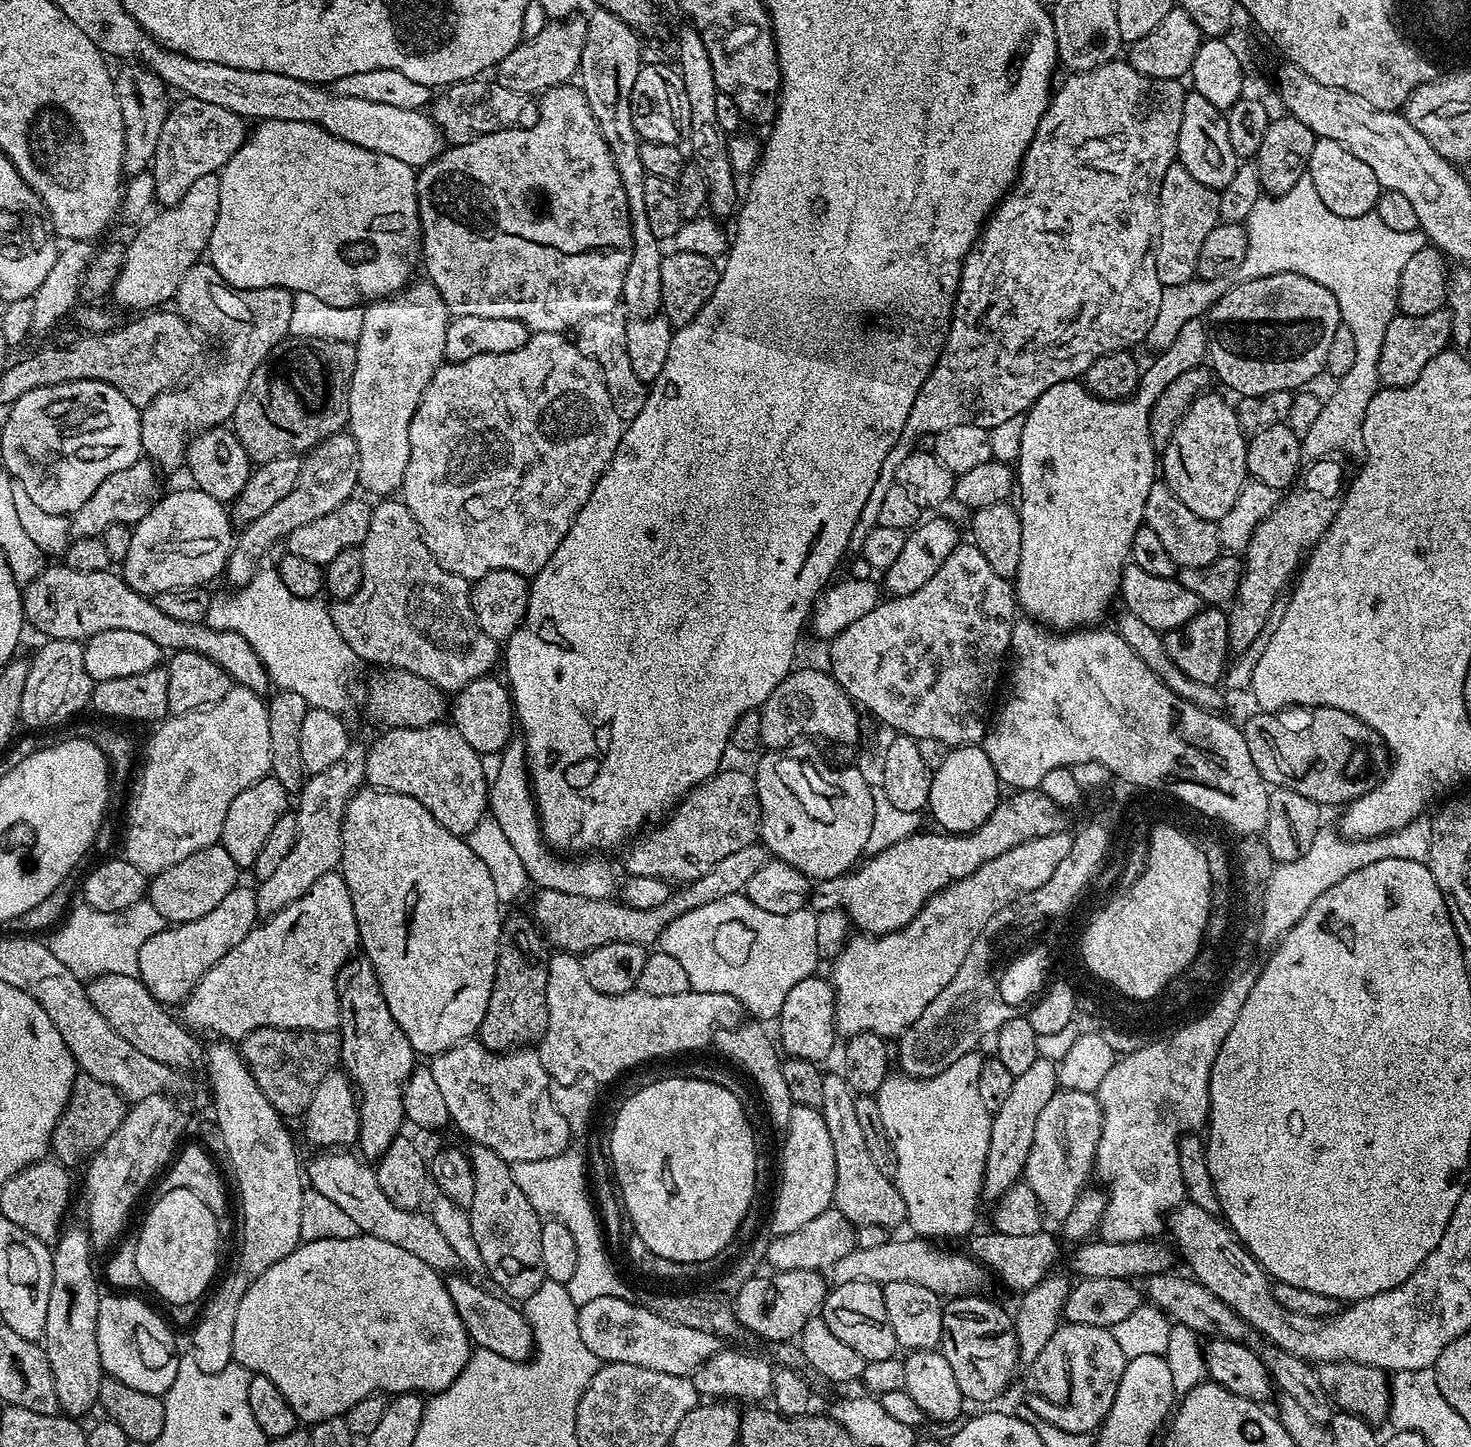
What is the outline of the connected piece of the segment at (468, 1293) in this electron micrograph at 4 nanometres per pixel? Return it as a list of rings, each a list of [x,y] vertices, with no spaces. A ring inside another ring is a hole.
[[[449,1275],[446,1283],[450,1302],[454,1302],[454,1310],[458,1310],[458,1318],[462,1318],[462,1326],[473,1345],[476,1348],[491,1350],[501,1358],[510,1358],[514,1362],[531,1360],[536,1343],[530,1322],[524,1316],[523,1311],[511,1299],[505,1298],[495,1291],[487,1292],[486,1289],[479,1288],[474,1281],[467,1280],[467,1278],[472,1278],[460,1275]]]

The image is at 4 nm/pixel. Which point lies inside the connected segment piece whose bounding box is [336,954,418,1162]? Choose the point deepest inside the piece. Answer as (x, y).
(378, 1059)

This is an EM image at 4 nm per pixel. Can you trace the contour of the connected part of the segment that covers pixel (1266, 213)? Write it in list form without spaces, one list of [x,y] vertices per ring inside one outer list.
[[[1307,174],[1298,178],[1298,182],[1294,182],[1294,190],[1290,190],[1286,198],[1261,198],[1256,201],[1246,221],[1246,227],[1246,258],[1234,273],[1235,283],[1250,282],[1254,278],[1266,278],[1270,274],[1283,272],[1302,274],[1310,278],[1310,282],[1318,282],[1318,286],[1326,286],[1326,290],[1334,294],[1334,302],[1338,302],[1340,311],[1340,323],[1347,326],[1350,334],[1354,334],[1354,362],[1350,370],[1346,370],[1346,374],[1339,377],[1340,388],[1334,389],[1332,397],[1323,401],[1318,418],[1311,423],[1310,430],[1302,438],[1302,452],[1309,461],[1340,454],[1336,452],[1359,457],[1364,452],[1362,422],[1366,406],[1370,406],[1370,398],[1374,398],[1374,394],[1382,387],[1378,374],[1378,354],[1382,352],[1386,326],[1390,326],[1390,322],[1398,314],[1398,278],[1402,278],[1402,266],[1406,266],[1408,259],[1418,250],[1425,248],[1426,237],[1419,230],[1390,230],[1390,226],[1383,224],[1382,218],[1378,218],[1375,211],[1362,214],[1358,218],[1342,218],[1326,210],[1326,202],[1318,198],[1318,190],[1314,190],[1314,182]]]

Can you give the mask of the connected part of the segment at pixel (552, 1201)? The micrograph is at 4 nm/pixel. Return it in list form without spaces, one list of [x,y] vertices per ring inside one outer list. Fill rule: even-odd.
[[[569,1150],[558,1154],[554,1158],[540,1158],[534,1162],[518,1162],[511,1165],[514,1174],[514,1182],[518,1182],[518,1190],[526,1194],[526,1202],[534,1206],[534,1210],[541,1218],[555,1218],[566,1230],[570,1230],[574,1238],[574,1246],[578,1250],[578,1262],[574,1265],[574,1274],[570,1274],[566,1285],[566,1295],[574,1298],[577,1306],[590,1302],[594,1298],[606,1298],[607,1296],[617,1296],[623,1300],[629,1299],[630,1284],[623,1280],[616,1273],[616,1268],[612,1265],[612,1256],[608,1253],[608,1248],[604,1245],[604,1236],[600,1233],[600,1220],[596,1217],[596,1208],[592,1205],[592,1196],[588,1193],[588,1172],[584,1169],[584,1156],[575,1150]]]

